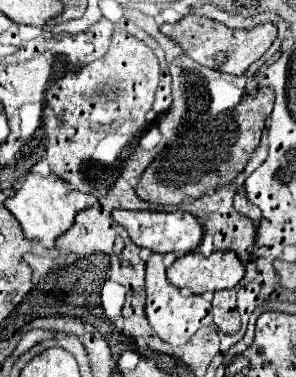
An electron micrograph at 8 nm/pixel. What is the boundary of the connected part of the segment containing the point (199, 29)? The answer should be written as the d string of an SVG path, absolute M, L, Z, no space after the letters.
M185 16L175 24L163 24L161 32L167 34L171 40L175 40L177 44L181 44L181 48L199 64L227 72L227 74L235 74L241 76L245 74L245 70L259 60L267 48L273 44L273 40L277 38L277 26L273 22L265 22L259 24L255 28L227 28L225 24L213 22L211 18L203 18L203 16Z

